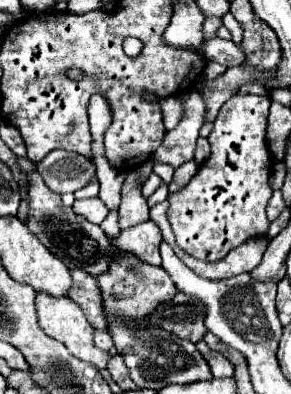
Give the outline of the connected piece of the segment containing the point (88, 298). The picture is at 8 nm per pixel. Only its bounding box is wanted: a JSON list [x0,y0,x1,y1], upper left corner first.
[69,269,109,331]

